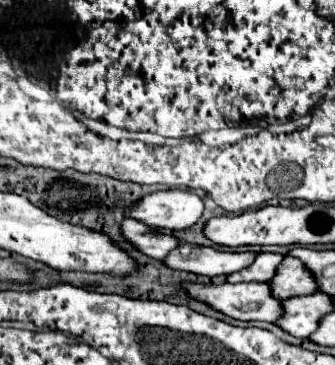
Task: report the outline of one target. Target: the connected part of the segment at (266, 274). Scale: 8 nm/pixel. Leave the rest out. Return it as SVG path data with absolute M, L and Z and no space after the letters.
M259 253L255 255L253 263L237 273L231 273L227 277L229 283L241 283L241 281L269 281L273 271L277 269L277 263L281 263L283 255L277 253Z

